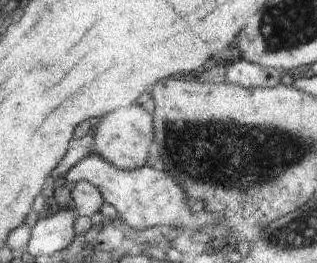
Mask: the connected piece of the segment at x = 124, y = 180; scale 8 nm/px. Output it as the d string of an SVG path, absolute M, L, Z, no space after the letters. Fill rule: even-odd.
M93 152L93 154L88 154L86 158L80 160L76 166L73 166L65 174L64 179L64 186L54 186L53 190L54 200L61 207L69 204L70 194L65 186L67 183L76 184L80 180L90 182L101 192L104 202L114 206L122 220L136 231L146 228L155 233L158 226L161 229L176 228L185 238L197 229L201 230L202 227L216 224L222 218L218 214L206 212L203 206L196 206L196 204L192 206L192 200L186 198L186 194L184 194L178 181L174 180L163 168L156 169L151 162L139 169L122 170L122 168L112 166L102 156Z

